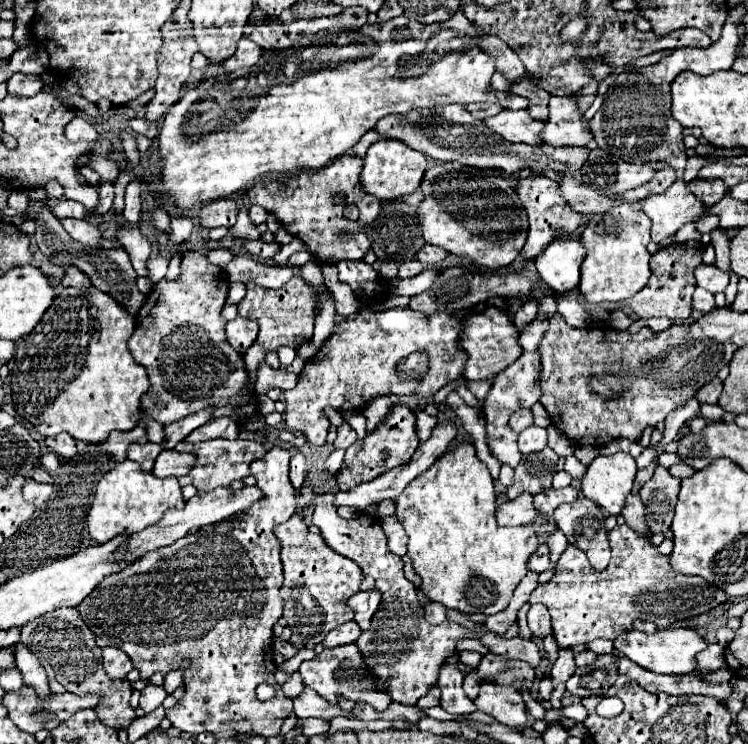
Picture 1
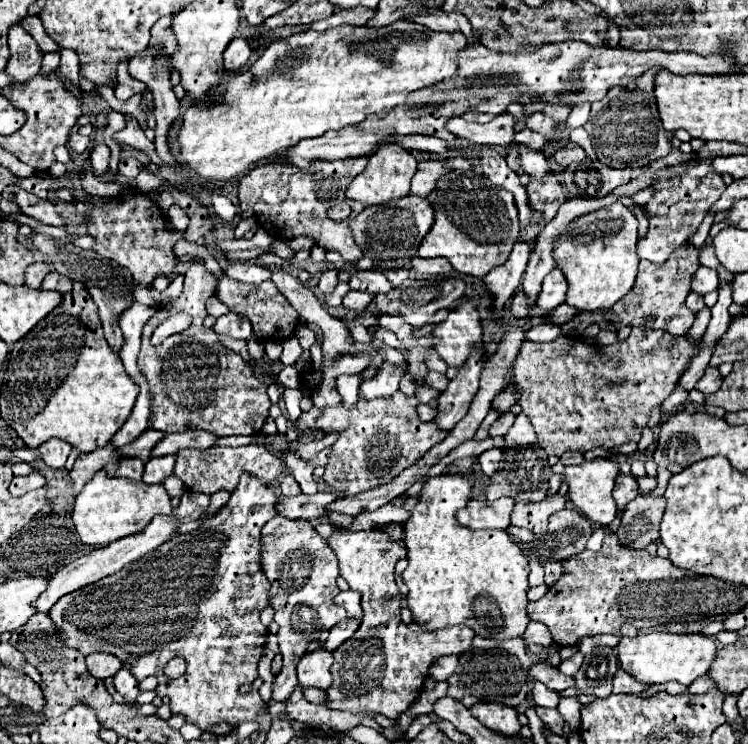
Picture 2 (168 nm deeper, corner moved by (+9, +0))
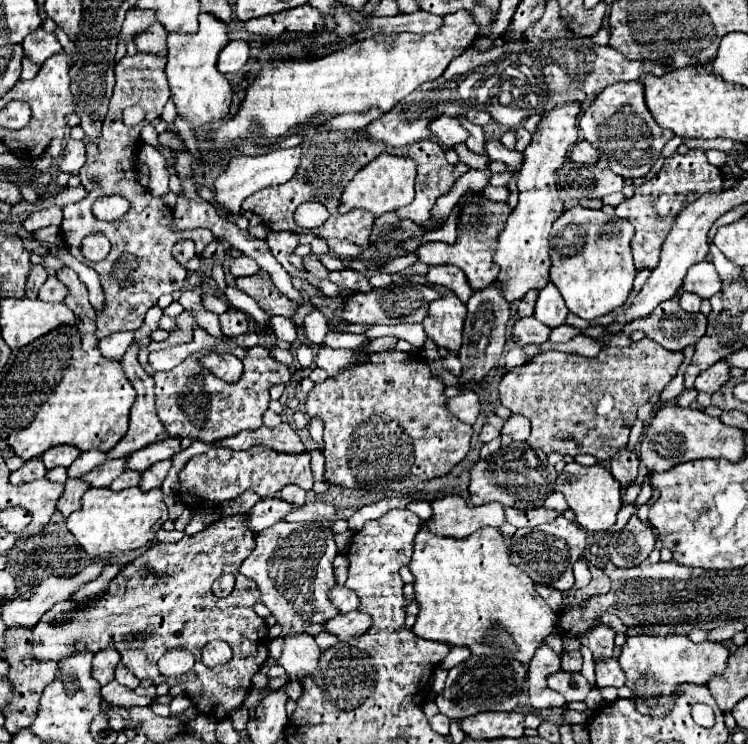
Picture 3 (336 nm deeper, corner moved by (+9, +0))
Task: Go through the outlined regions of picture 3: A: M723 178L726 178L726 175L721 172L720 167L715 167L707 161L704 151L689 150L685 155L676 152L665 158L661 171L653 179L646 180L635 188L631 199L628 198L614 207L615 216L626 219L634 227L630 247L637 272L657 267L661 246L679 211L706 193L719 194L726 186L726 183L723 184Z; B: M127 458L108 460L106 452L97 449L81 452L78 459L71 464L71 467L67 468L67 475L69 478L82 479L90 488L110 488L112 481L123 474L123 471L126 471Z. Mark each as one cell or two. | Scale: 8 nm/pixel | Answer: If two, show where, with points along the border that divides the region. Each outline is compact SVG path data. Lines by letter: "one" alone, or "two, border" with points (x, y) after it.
A: one
B: two, border (107, 460), (105, 459), (91, 470), (85, 472), (80, 478)

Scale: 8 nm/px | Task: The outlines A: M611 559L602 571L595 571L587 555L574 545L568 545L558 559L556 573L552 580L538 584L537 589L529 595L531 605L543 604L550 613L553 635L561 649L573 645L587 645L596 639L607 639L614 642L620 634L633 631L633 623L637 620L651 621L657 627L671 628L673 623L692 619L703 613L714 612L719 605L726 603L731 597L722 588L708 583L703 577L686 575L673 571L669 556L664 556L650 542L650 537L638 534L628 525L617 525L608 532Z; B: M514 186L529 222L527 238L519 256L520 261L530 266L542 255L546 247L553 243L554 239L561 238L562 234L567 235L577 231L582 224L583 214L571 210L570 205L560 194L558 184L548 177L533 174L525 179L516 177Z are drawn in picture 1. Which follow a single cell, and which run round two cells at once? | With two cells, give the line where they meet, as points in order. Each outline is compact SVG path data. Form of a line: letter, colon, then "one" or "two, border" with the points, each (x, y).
A: one
B: one

